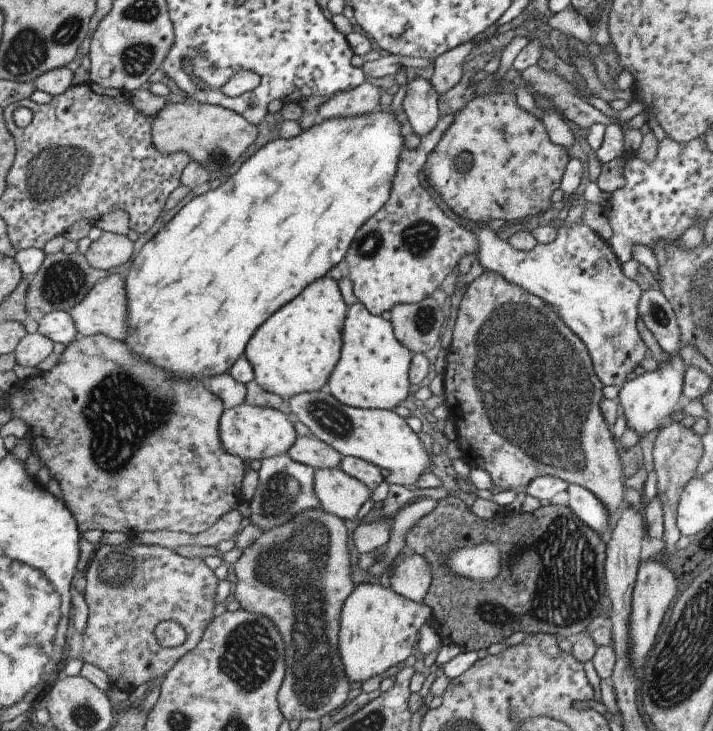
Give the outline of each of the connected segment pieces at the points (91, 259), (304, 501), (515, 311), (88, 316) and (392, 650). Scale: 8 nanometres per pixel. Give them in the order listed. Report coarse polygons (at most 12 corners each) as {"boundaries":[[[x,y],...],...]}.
{"boundaries":[[[102,232],[84,253],[93,270],[111,270],[133,254],[127,235]],[[264,458],[244,524],[261,532],[323,511],[314,468]],[[483,271],[442,372],[493,488],[623,497],[602,384],[551,305]],[[109,273],[67,310],[78,335],[123,340],[123,278]],[[357,582],[340,611],[345,678],[403,662],[430,615],[385,582]]]}

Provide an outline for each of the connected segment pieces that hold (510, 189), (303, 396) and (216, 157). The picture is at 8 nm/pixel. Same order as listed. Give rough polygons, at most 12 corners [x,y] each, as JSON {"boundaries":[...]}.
{"boundaries":[[[510,93],[457,108],[423,164],[469,221],[551,206],[569,160]],[[325,389],[287,398],[343,456],[387,470],[388,486],[435,471],[392,410],[341,404]],[[166,103],[159,154],[185,152],[209,180],[231,174],[256,126],[219,105]]]}

